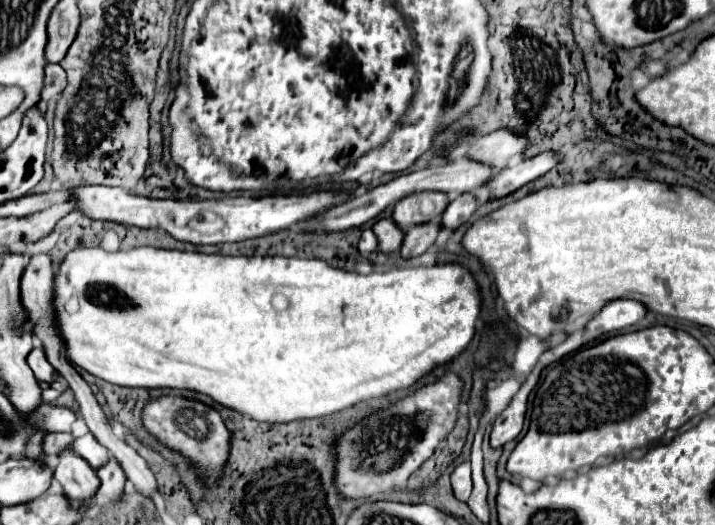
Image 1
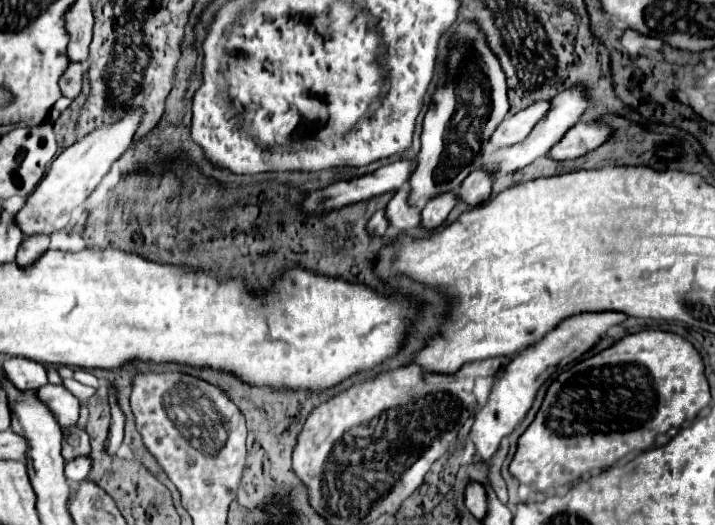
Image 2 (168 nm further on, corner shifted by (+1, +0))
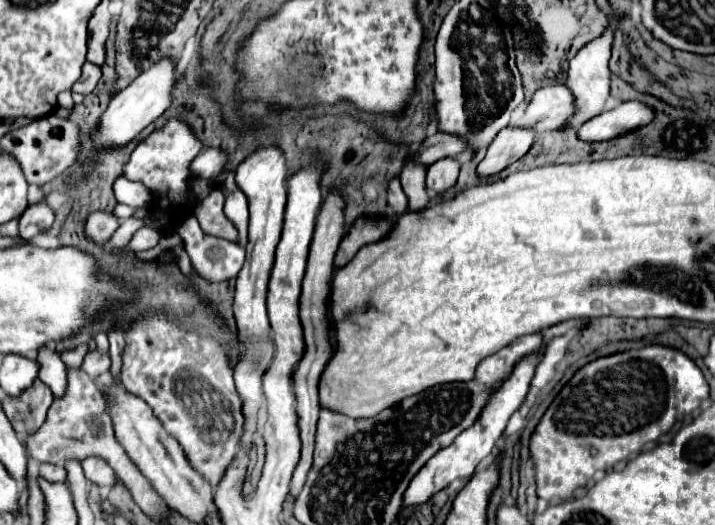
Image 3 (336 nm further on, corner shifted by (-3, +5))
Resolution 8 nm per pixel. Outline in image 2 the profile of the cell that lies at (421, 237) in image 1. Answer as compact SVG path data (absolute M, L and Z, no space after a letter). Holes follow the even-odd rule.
M452 191L428 199L428 203L422 209L422 225L428 229L438 227L440 223L444 223L444 219L448 217L448 213L456 203L458 203L458 195Z

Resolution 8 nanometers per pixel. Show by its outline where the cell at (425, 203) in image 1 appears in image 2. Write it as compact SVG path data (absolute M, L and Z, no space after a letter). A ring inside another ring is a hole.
M472 19L458 21L448 39L446 79L442 85L436 85L430 97L430 107L424 115L418 167L408 181L410 201L414 205L422 207L430 197L454 191L480 163L480 155L486 149L484 145L488 145L492 131L496 131L510 109L506 93L508 85L504 79L504 69L490 51L484 31L480 31Z

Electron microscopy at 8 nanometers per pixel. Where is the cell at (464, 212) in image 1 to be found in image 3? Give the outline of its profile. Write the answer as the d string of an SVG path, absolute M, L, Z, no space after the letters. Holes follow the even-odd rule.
M512 126L504 128L490 144L484 160L478 164L478 176L488 178L502 172L512 162L522 158L530 150L532 142L534 142L532 130L512 128Z

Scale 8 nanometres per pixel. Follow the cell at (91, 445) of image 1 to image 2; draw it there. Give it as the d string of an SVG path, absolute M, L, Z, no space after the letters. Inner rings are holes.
M78 457L78 459L64 465L64 477L68 481L78 483L78 481L86 479L86 475L90 473L90 465L92 465L92 461L88 457Z

